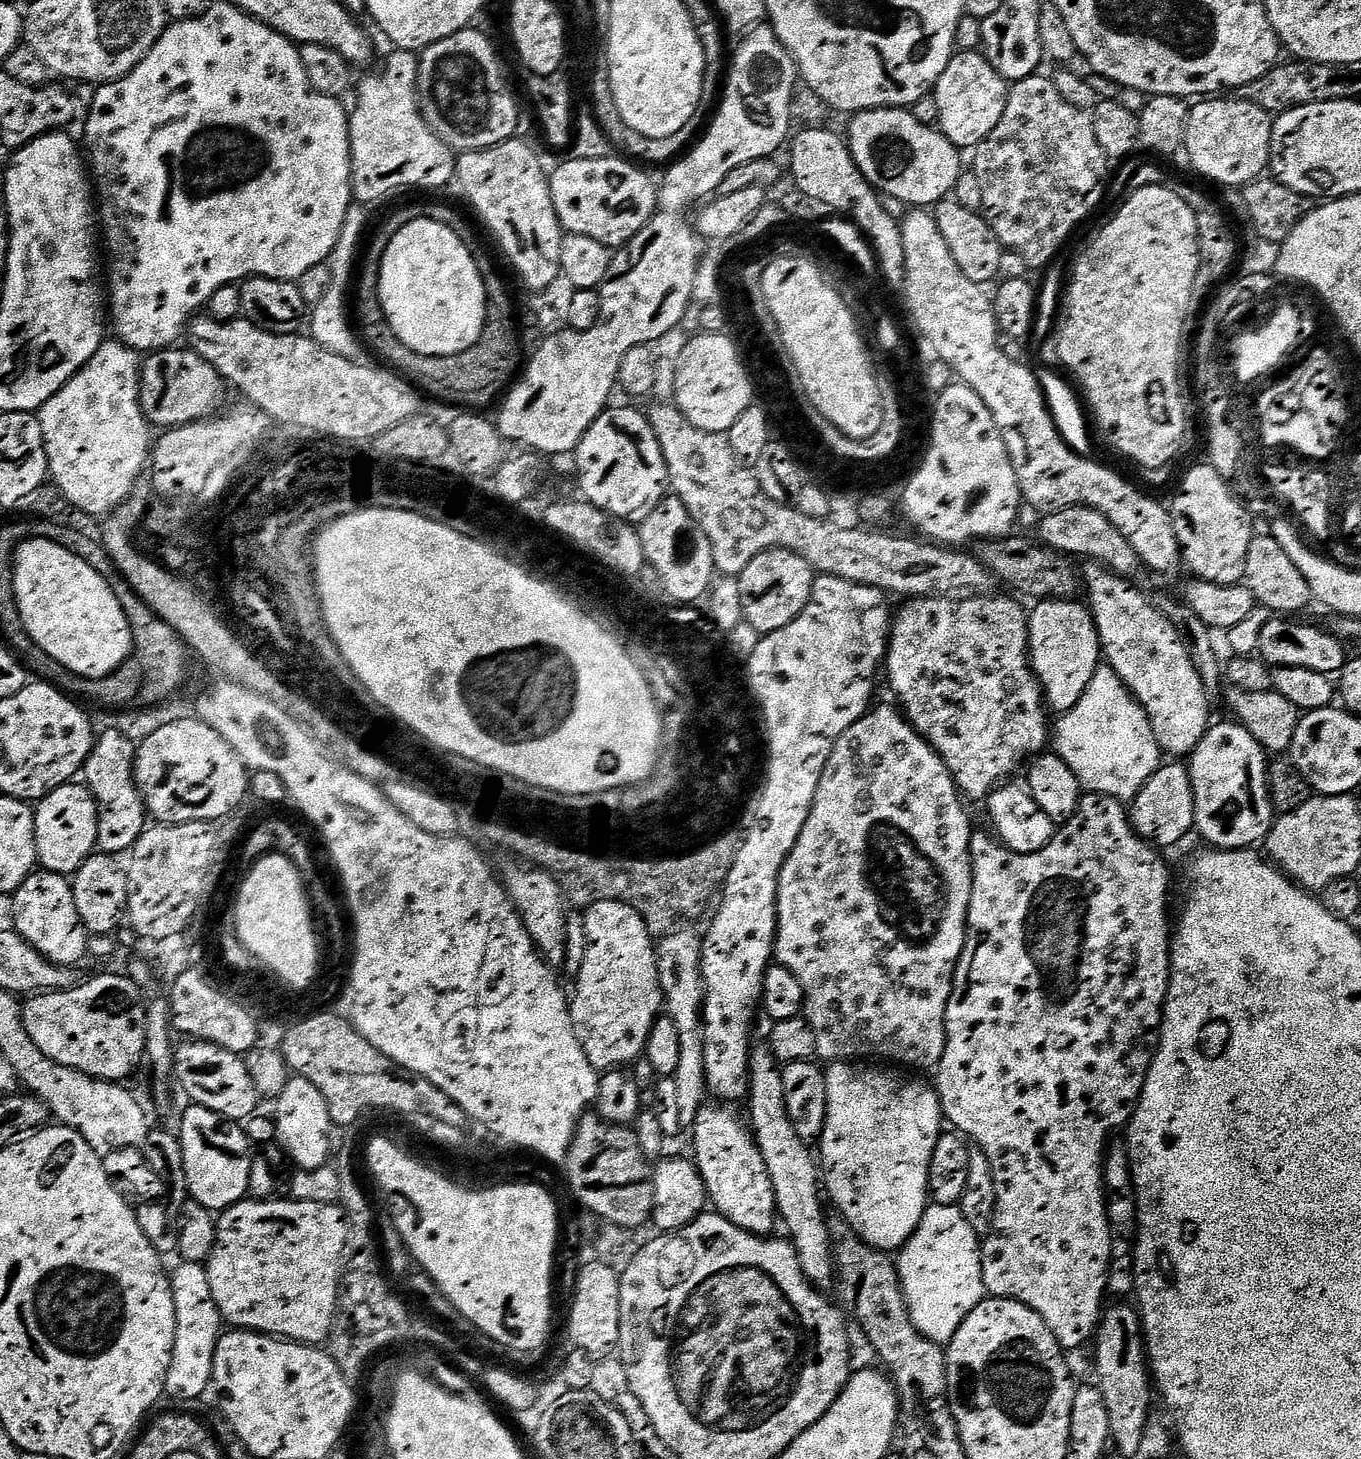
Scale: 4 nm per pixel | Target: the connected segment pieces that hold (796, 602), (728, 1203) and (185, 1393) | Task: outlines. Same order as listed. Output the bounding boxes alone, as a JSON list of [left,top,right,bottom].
[[737,548,814,634],[692,1105,778,1237],[165,1261,224,1400]]

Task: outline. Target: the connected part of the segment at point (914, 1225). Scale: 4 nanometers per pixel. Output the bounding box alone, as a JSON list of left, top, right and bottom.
[818,1062,946,1254]

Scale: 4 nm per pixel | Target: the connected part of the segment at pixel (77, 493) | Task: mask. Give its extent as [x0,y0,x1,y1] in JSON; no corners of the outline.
[38,342,154,517]

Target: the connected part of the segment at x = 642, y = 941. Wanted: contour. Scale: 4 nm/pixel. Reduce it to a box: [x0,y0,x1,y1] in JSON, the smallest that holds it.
[569,902,664,1072]

